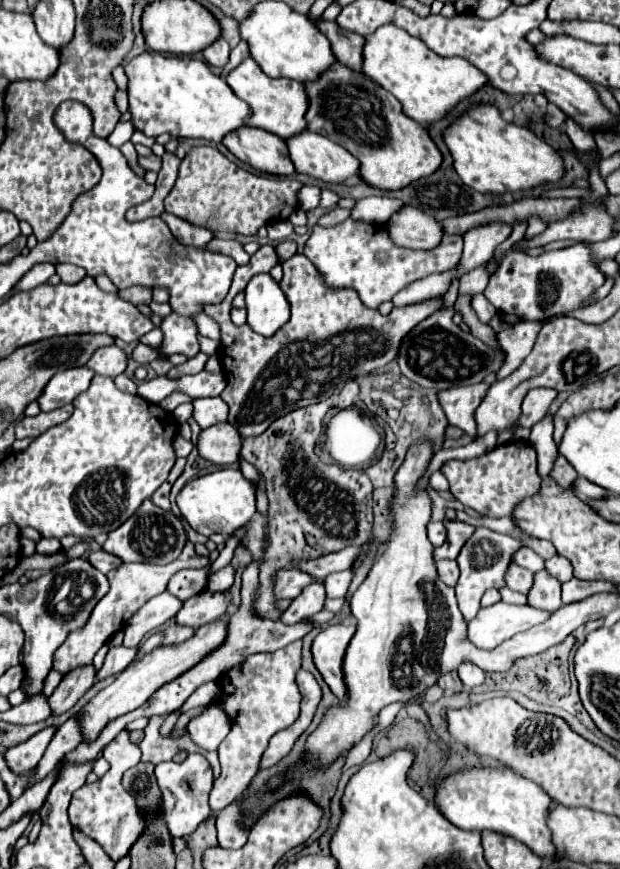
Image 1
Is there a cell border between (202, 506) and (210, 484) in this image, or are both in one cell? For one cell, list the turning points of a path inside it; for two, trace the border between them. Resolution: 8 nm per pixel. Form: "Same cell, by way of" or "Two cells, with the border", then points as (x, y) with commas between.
Same cell, by way of (210, 495)

